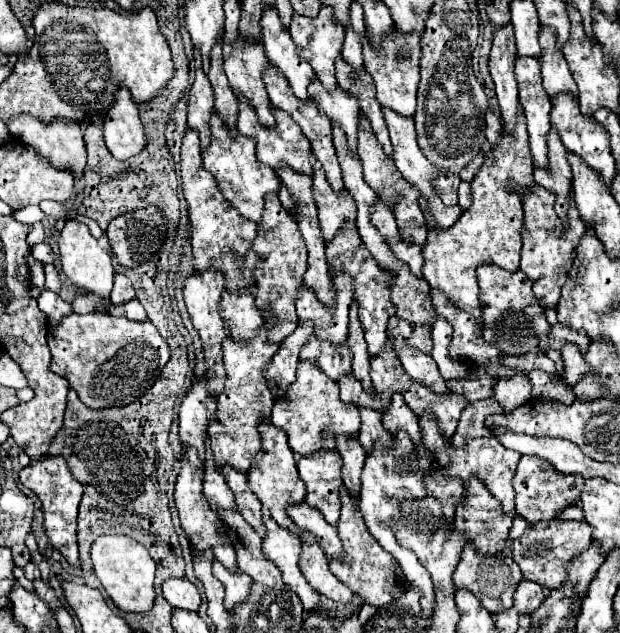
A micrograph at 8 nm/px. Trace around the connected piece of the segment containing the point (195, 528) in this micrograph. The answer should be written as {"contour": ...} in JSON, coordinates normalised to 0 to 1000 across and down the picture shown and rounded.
{"contour":[[[300,708],[294,711],[294,739],[284,752],[284,771],[281,771],[281,787],[284,787],[284,803],[287,803],[287,812],[290,812],[290,828],[300,840],[300,847],[306,850],[310,863],[326,872],[329,866],[342,866],[345,872],[345,882],[358,891],[365,891],[365,897],[377,900],[384,897],[381,894],[381,872],[374,866],[374,856],[371,856],[371,847],[361,840],[361,828],[355,825],[355,818],[339,806],[339,799],[332,796],[332,787],[326,780],[326,727],[319,724],[319,717],[313,714],[313,708]]]}

